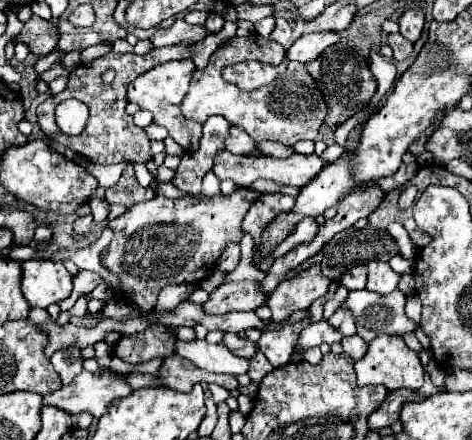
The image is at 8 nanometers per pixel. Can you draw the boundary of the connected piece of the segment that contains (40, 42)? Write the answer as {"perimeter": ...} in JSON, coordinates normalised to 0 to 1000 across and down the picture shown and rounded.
{"perimeter":[[[68,36],[51,55],[51,64],[47,64],[47,73],[38,82],[42,82],[42,95],[59,100],[64,118],[76,123],[76,127],[106,123],[123,100],[119,55],[110,55],[102,45],[89,45],[85,36]]]}

